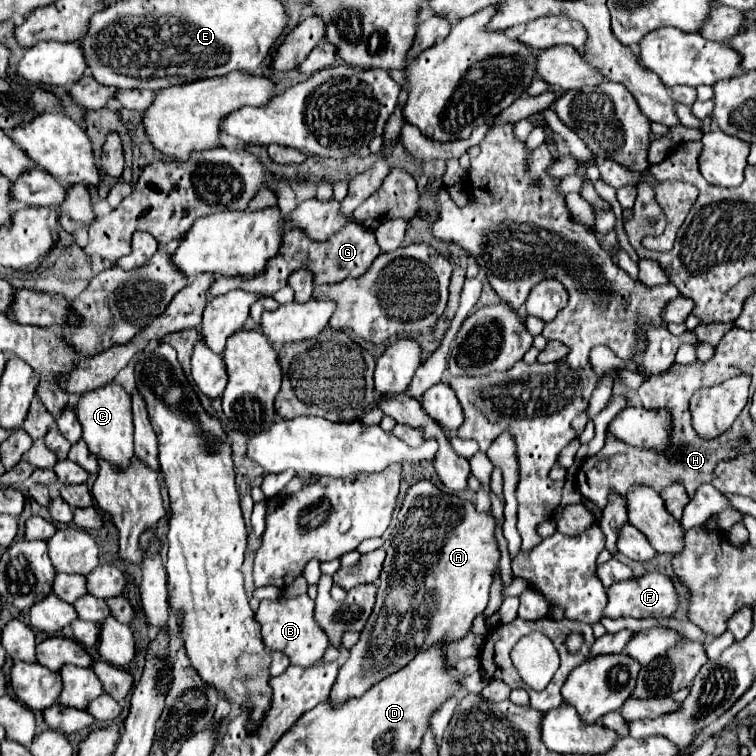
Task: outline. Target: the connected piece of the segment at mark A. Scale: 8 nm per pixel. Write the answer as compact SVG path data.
M420 480L406 490L398 524L390 534L386 560L378 578L374 610L360 634L358 644L350 650L348 660L338 672L330 692L332 702L344 702L350 696L362 696L372 684L408 664L418 650L426 650L436 642L454 642L470 632L472 620L488 606L490 586L498 570L500 548L496 540L496 518L490 510L478 512L470 500L446 494L430 480Z

